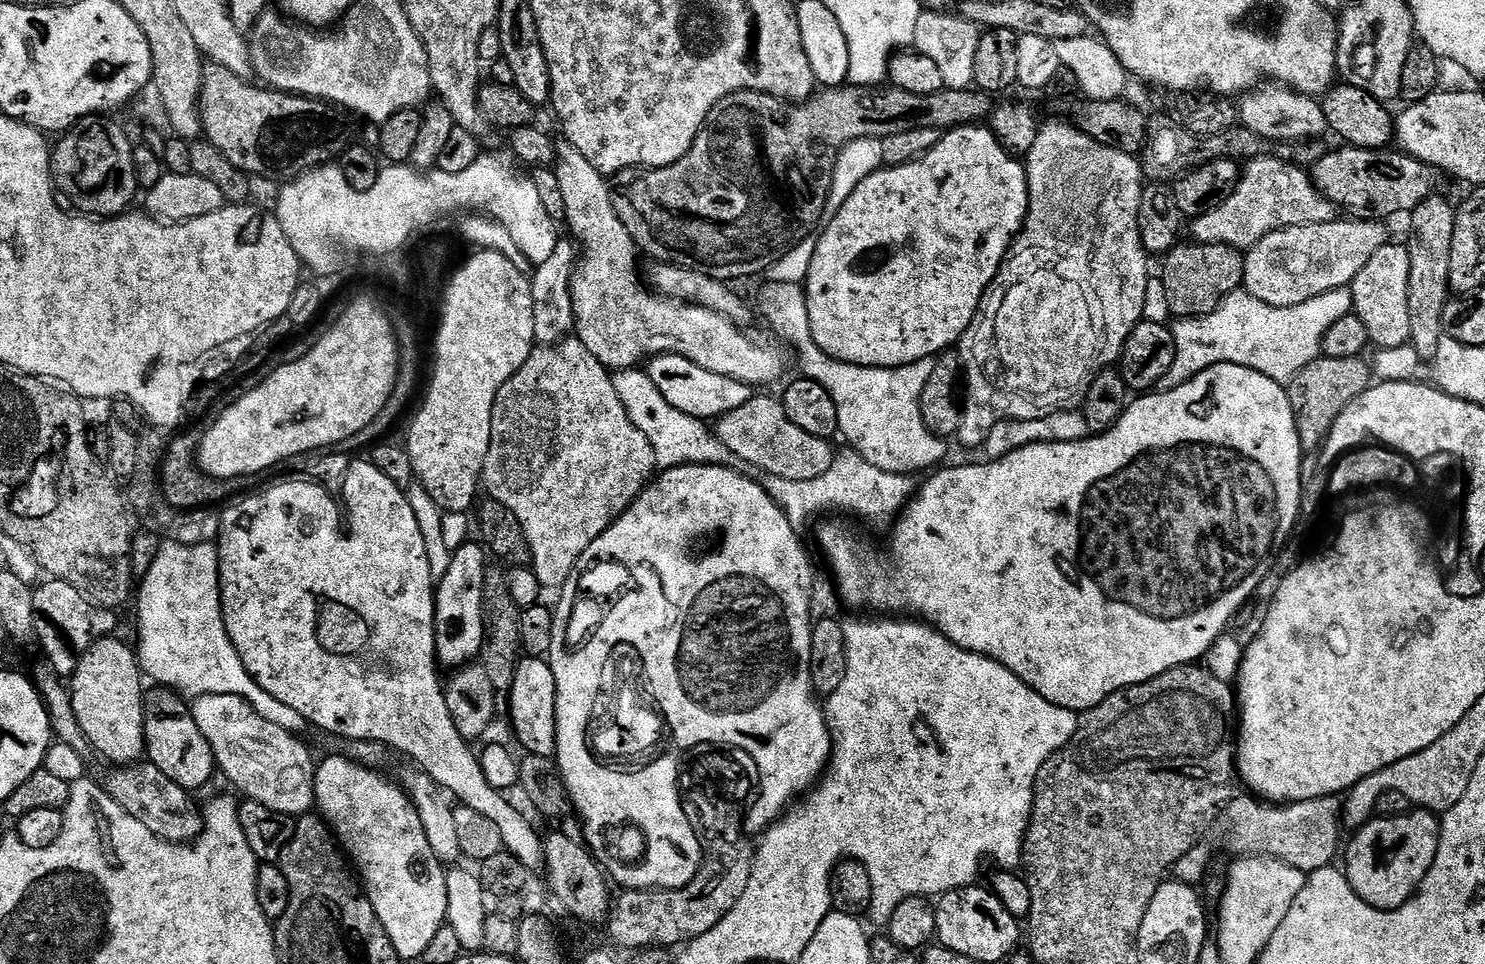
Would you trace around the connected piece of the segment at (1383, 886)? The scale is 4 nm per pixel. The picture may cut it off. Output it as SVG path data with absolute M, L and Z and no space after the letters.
M1413 810L1404 816L1385 816L1375 818L1352 840L1348 848L1348 881L1356 888L1356 893L1373 904L1375 908L1395 910L1407 904L1416 895L1424 877L1432 869L1432 863L1440 853L1442 824L1437 813L1432 810Z

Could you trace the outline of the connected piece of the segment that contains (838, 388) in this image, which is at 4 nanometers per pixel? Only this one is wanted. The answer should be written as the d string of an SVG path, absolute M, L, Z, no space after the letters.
M808 344L808 360L798 364L799 371L805 377L816 380L824 385L833 398L835 416L840 423L839 431L845 432L853 440L855 451L865 456L874 466L886 468L893 472L902 472L902 466L894 462L906 460L912 462L912 434L924 434L920 423L925 420L918 418L916 408L922 403L924 389L932 380L936 369L936 360L915 360L912 364L904 364L901 368L868 368L864 364L847 364L846 361L833 358L823 352L817 344Z

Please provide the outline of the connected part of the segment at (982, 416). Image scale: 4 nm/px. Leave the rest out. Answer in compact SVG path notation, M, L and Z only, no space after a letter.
M994 300L981 304L979 312L956 345L964 373L964 401L956 439L968 450L981 449L1010 408L1009 398L996 390L989 372L992 360L994 362L991 346L997 332L997 314L1000 309L1000 304Z

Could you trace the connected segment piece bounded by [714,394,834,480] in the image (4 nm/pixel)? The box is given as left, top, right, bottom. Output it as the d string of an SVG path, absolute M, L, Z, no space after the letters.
M753 395L746 406L727 412L715 421L714 435L730 451L747 460L757 469L765 468L772 478L810 479L818 478L830 470L834 451L827 439L802 430L788 417L783 403L779 399L771 400L768 396Z

